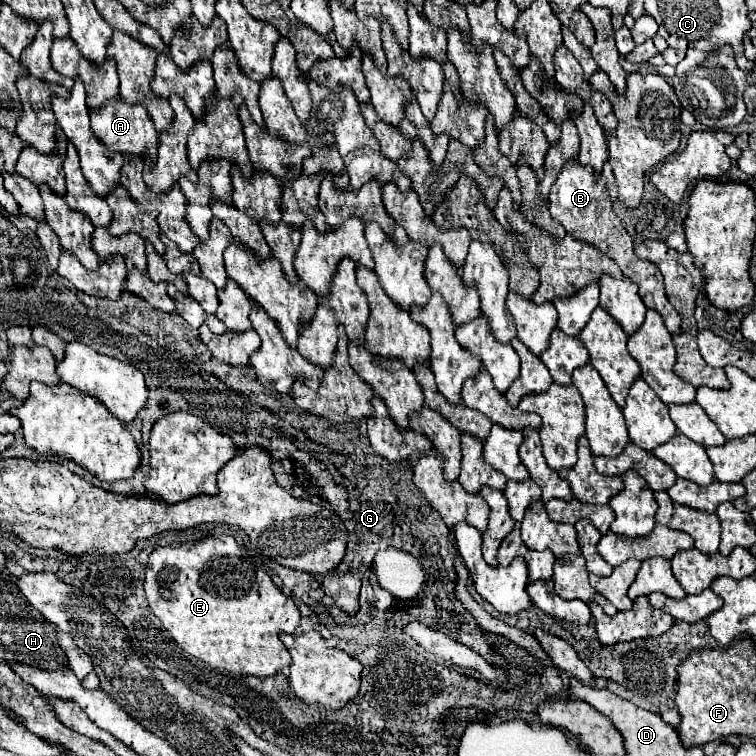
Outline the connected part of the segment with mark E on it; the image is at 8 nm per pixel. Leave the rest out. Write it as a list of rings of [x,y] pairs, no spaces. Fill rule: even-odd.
[[[185,530],[177,544],[161,546],[151,552],[145,570],[145,598],[153,614],[169,630],[173,640],[191,656],[233,674],[275,676],[291,664],[291,654],[283,646],[279,632],[295,632],[299,626],[299,610],[261,568],[251,568],[235,538],[197,536],[197,530]]]

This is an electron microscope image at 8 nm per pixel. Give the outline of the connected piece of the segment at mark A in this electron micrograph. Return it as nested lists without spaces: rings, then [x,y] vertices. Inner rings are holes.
[[[117,96],[115,100],[101,106],[99,110],[91,110],[91,128],[93,128],[95,136],[103,144],[107,144],[107,148],[111,148],[119,154],[139,154],[139,156],[149,154],[151,158],[155,156],[157,130],[155,130],[155,124],[151,122],[151,116],[147,114],[147,108],[141,104],[133,106],[133,104],[125,102],[121,96]]]

